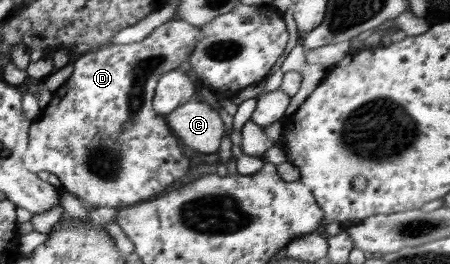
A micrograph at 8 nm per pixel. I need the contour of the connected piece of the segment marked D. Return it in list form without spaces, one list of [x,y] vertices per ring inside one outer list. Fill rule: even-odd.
[[[171,20],[155,28],[151,34],[139,42],[116,45],[109,44],[96,51],[89,50],[87,53],[81,55],[79,59],[73,63],[73,73],[65,82],[63,88],[52,92],[49,104],[41,110],[41,116],[31,121],[28,132],[27,150],[21,154],[24,168],[33,173],[49,171],[59,178],[61,184],[60,189],[74,194],[77,198],[80,198],[87,207],[91,205],[93,207],[107,206],[116,209],[129,207],[131,204],[137,204],[137,202],[141,203],[145,198],[151,198],[153,194],[161,192],[167,184],[171,184],[171,182],[175,182],[177,178],[181,178],[181,176],[187,172],[187,168],[189,168],[189,158],[183,156],[185,149],[179,146],[181,140],[168,126],[167,121],[163,120],[158,112],[155,112],[152,106],[152,100],[160,75],[177,69],[181,62],[189,60],[189,53],[193,50],[193,47],[197,45],[197,39],[199,39],[197,28],[183,20]]]

